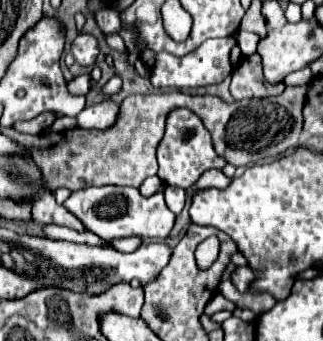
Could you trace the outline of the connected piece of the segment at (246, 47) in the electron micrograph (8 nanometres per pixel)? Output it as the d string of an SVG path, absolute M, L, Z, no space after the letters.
M239 31L237 33L237 45L239 45L239 49L245 57L255 53L257 41L259 41L259 35L255 35L255 33L249 33L249 31Z

